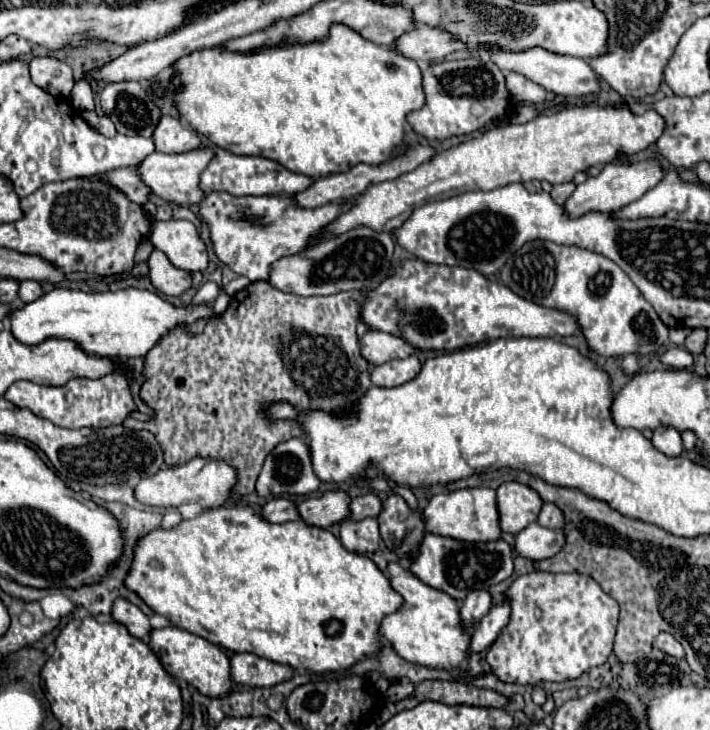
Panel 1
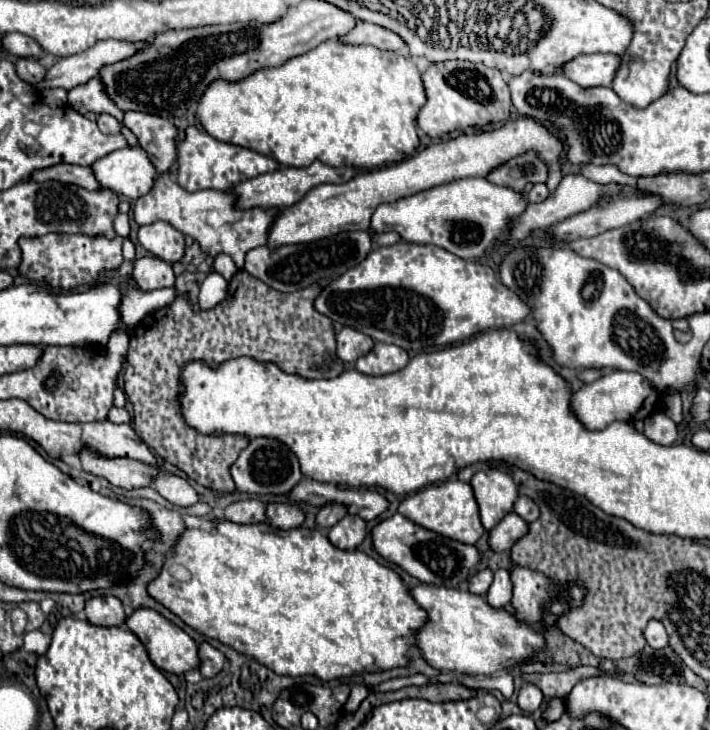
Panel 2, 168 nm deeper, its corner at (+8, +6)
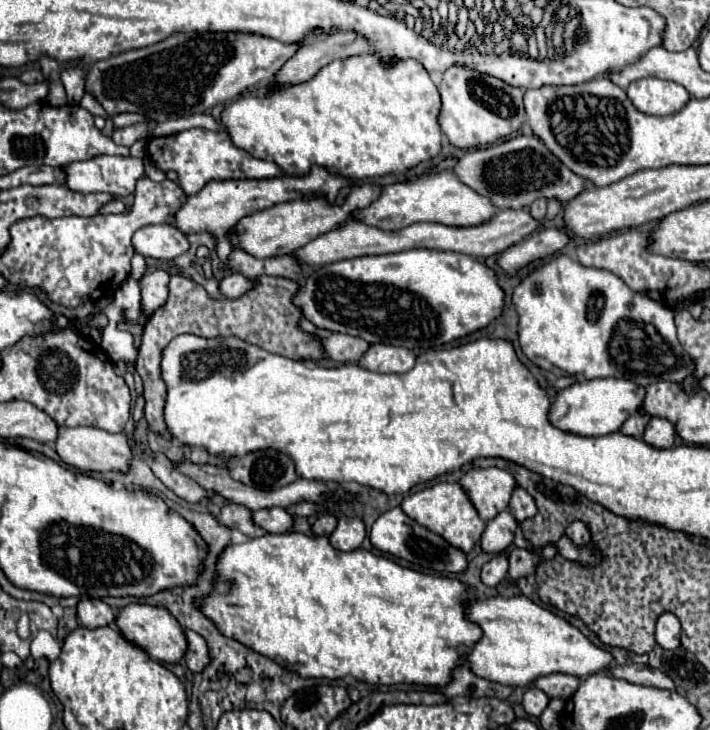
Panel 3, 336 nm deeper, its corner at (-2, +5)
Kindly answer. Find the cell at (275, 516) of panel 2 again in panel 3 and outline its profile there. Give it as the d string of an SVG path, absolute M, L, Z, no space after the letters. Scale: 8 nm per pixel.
M265 508L251 512L253 522L271 534L283 534L293 526L293 518L283 508Z

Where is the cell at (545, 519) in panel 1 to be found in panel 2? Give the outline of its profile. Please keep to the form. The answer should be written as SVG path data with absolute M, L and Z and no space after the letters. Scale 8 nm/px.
M521 495L517 501L515 501L515 513L519 517L523 517L527 523L533 523L537 521L537 517L541 515L539 509L537 509L537 503L533 499L529 499L527 495Z

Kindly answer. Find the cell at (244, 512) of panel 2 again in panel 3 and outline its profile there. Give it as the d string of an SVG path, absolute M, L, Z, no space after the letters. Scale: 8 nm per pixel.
M227 504L221 508L219 516L217 516L217 522L227 526L227 528L235 528L239 532L243 532L247 538L259 538L266 534L266 531L259 526L253 524L251 520L251 510L245 508L245 506L239 506L239 504Z

